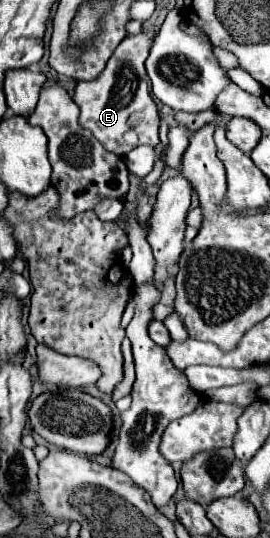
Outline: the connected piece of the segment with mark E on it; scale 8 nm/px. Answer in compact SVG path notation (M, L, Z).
M158 26L142 30L140 34L126 36L120 46L116 46L112 58L106 62L106 68L98 78L90 82L78 82L74 102L80 106L80 124L88 128L106 150L124 158L130 150L140 144L156 146L160 142L160 114L148 92L148 76L144 70L144 60L150 52L150 46L158 34Z

